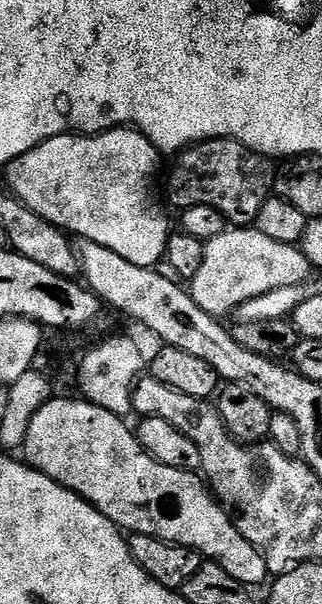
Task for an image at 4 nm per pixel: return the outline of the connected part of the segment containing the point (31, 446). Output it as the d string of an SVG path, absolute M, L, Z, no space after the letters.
M52 398L44 406L40 406L40 410L36 410L36 418L32 418L28 426L25 463L40 474L52 478L60 486L84 497L96 510L100 510L100 514L117 524L119 529L130 534L148 534L167 540L169 544L191 548L207 561L224 566L224 570L228 570L228 574L232 574L236 582L247 586L265 585L268 573L261 550L254 548L252 542L248 542L248 538L240 534L237 523L233 519L230 521L231 513L219 503L205 479L192 472L172 470L172 466L164 466L164 462L156 462L156 458L143 450L135 429L131 425L129 428L126 423L123 417L111 410L102 409L90 400Z

